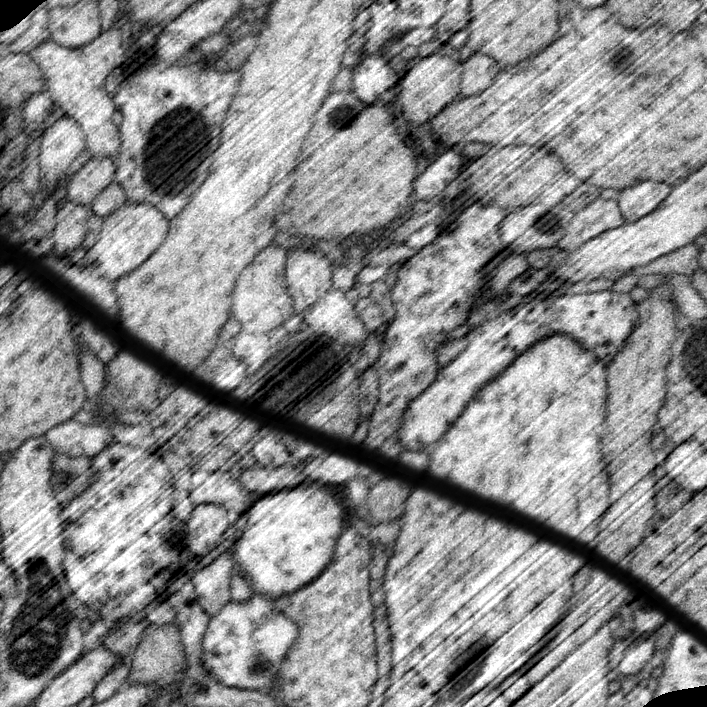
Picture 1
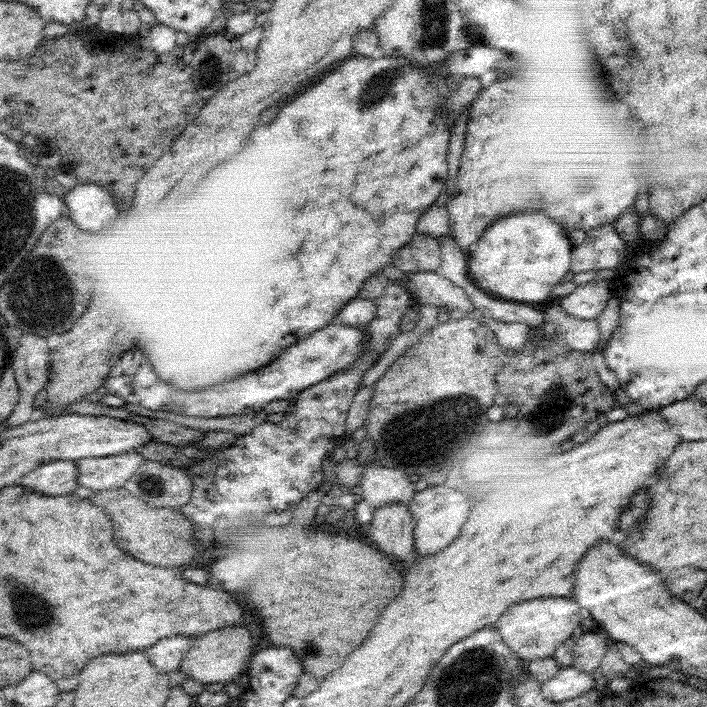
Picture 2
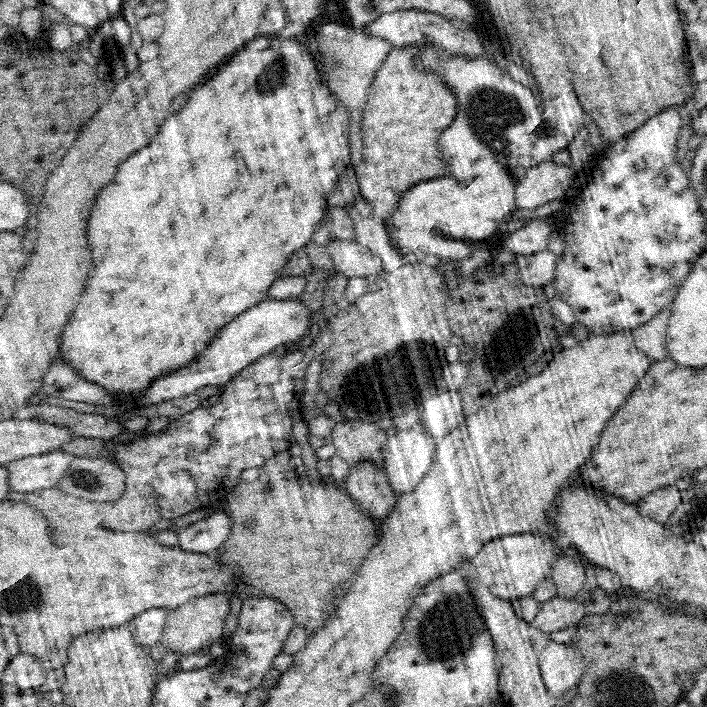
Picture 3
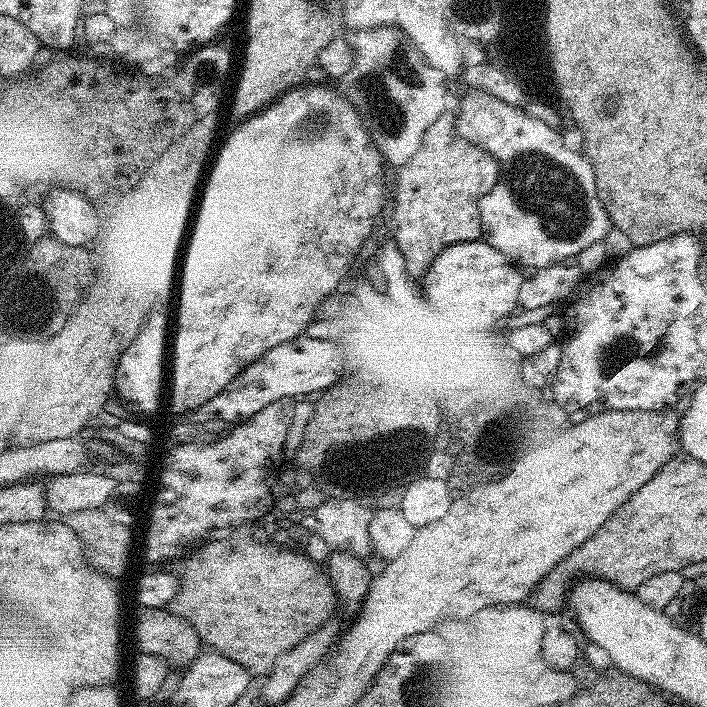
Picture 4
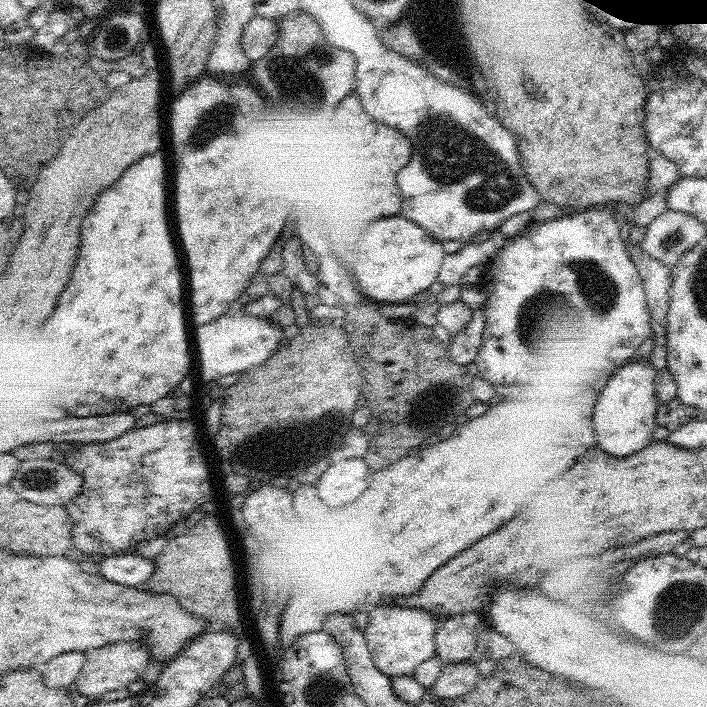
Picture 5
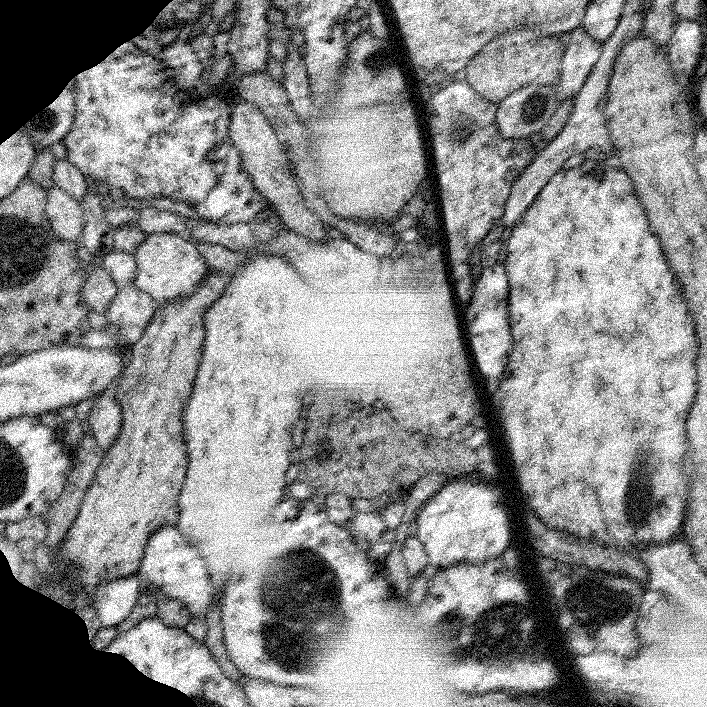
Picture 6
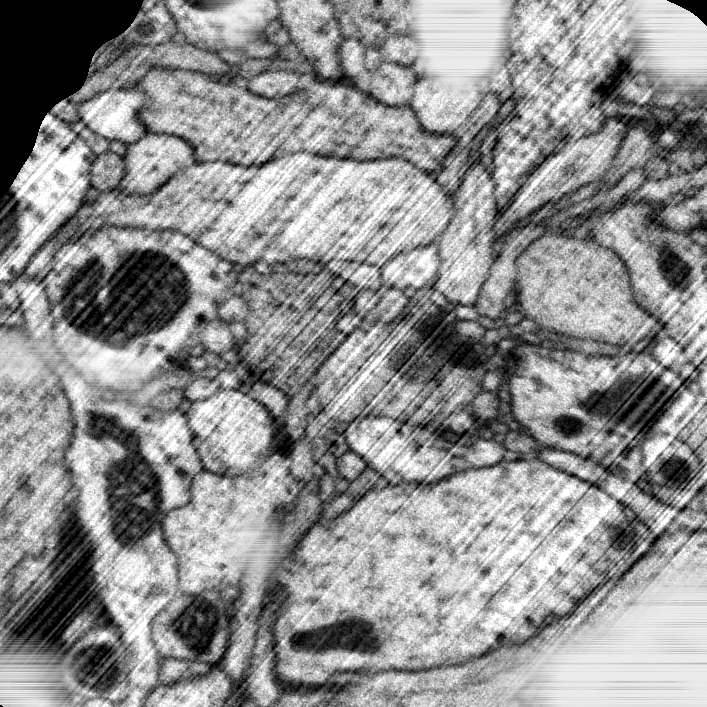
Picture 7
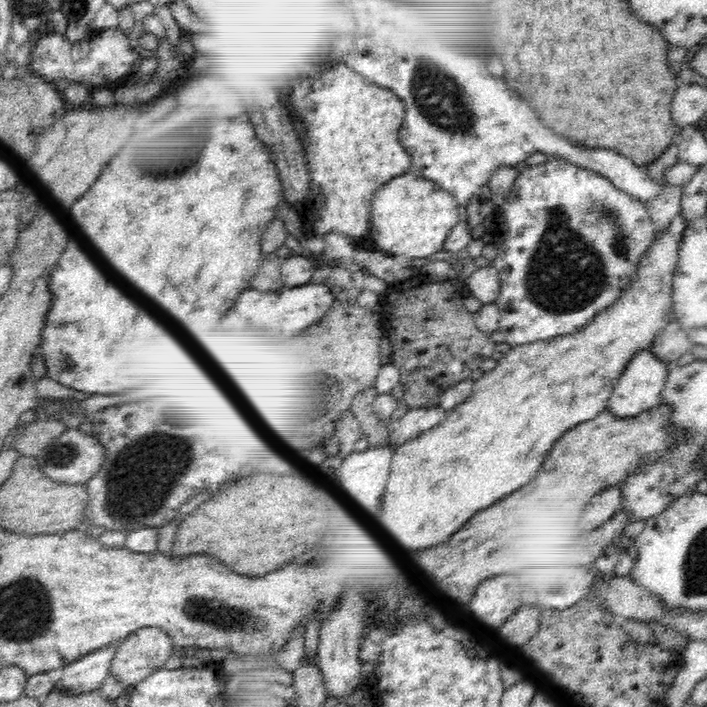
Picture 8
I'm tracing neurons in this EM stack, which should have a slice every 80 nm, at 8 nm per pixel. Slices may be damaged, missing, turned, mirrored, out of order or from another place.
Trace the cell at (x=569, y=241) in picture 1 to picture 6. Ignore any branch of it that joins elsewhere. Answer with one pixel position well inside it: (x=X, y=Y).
(x=578, y=57)

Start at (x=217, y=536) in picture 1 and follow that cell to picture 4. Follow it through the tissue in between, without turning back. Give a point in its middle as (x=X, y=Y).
(x=527, y=341)

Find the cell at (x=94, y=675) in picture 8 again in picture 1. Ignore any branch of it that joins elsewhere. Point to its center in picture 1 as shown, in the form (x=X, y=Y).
(x=478, y=72)

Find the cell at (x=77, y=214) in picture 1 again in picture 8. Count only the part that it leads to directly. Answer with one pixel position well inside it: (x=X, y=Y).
(x=495, y=602)

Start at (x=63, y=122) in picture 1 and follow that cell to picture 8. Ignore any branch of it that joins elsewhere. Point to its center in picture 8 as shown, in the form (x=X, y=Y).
(x=516, y=700)

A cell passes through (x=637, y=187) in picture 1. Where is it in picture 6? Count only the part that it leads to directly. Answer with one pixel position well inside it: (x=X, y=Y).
(x=599, y=21)

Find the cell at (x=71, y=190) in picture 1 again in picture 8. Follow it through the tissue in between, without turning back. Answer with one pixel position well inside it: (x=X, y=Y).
(x=521, y=628)

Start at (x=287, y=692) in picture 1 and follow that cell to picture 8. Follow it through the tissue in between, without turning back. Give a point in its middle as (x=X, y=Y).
(x=352, y=129)

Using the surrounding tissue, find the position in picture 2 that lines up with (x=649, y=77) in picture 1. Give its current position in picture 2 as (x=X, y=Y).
(x=11, y=588)

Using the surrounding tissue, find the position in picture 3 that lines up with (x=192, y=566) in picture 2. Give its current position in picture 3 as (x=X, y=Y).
(x=166, y=532)

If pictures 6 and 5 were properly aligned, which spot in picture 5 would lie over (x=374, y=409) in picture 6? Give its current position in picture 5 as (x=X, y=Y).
(x=365, y=400)

